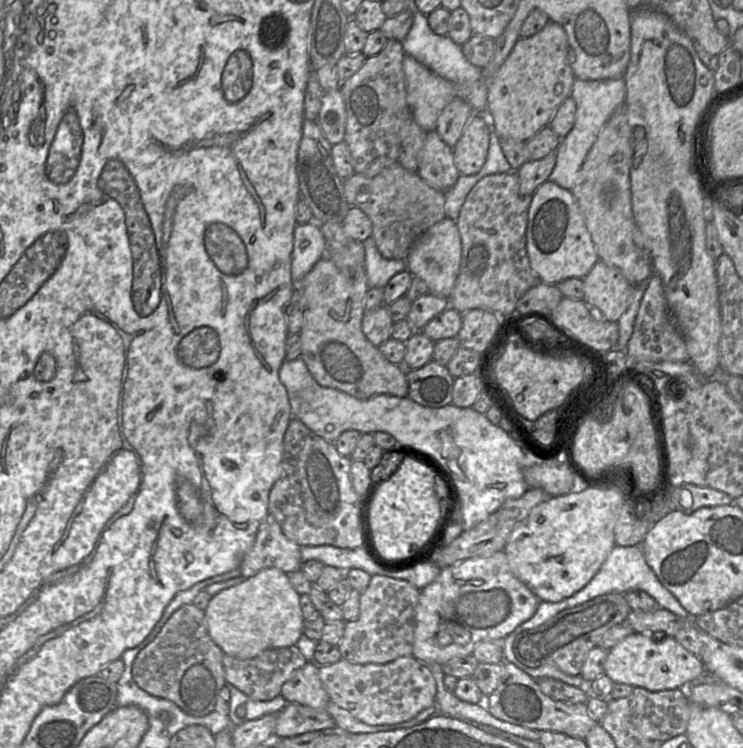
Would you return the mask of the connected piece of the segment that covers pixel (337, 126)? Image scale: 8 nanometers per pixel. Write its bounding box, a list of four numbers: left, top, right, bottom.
[317,88,346,145]

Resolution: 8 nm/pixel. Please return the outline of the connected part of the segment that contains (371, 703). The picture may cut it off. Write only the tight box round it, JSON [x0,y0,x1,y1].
[318,656,436,725]

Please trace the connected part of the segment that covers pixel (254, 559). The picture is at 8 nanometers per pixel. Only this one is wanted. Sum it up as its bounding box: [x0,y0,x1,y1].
[239,513,302,578]

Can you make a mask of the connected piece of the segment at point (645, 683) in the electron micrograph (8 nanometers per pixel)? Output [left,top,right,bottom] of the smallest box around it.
[604,632,704,691]

